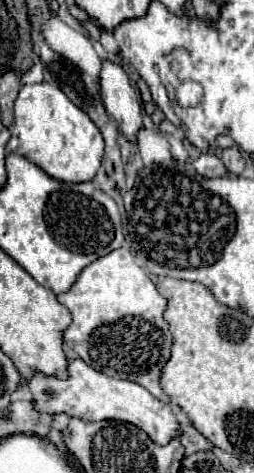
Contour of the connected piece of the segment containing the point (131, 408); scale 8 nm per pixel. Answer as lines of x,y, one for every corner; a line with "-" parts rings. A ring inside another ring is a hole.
75,356
69,358
67,380
57,380
57,378
47,378
45,374
35,374
35,378
27,382
27,386
33,392
35,408
39,412
47,412
47,414
65,412
67,416
75,416
85,422
97,422
97,420
131,422
133,426
147,432
147,436
159,446
165,446
173,438
181,436
181,424
177,420
173,404
161,402
137,382
117,380
117,378
99,374
97,370
91,370
91,366
87,366
81,358
75,358

